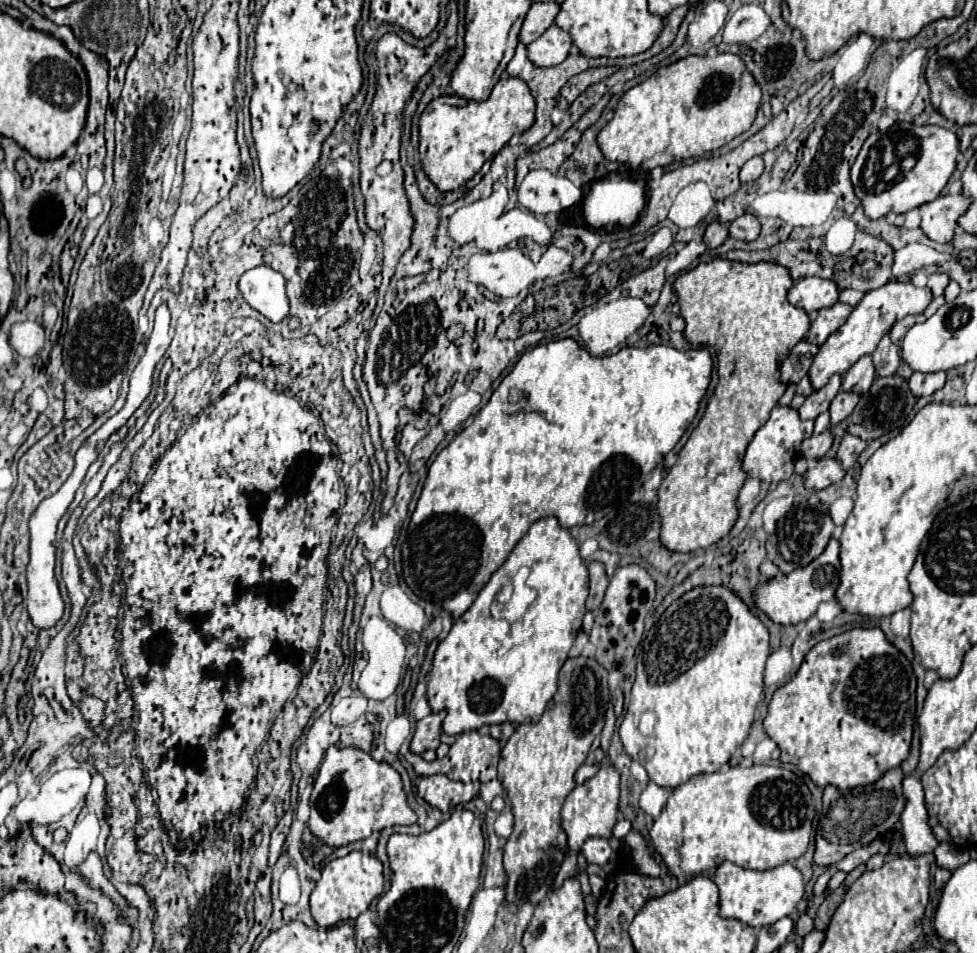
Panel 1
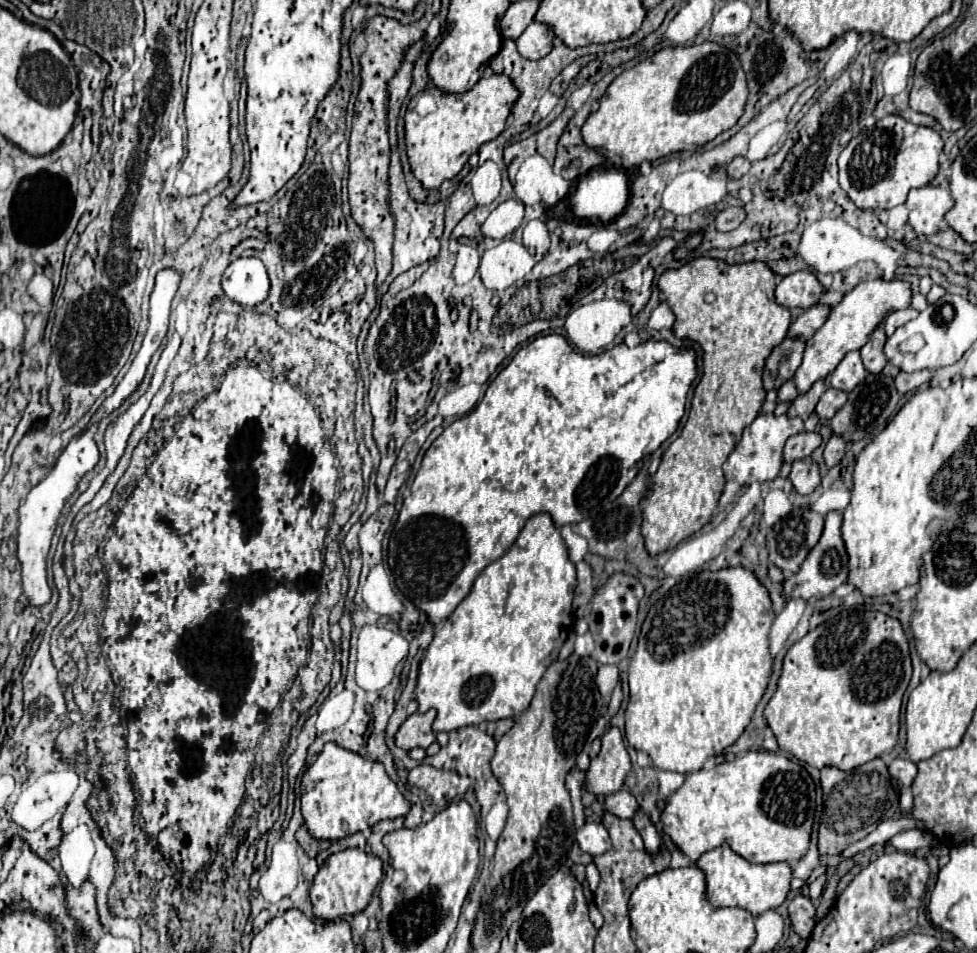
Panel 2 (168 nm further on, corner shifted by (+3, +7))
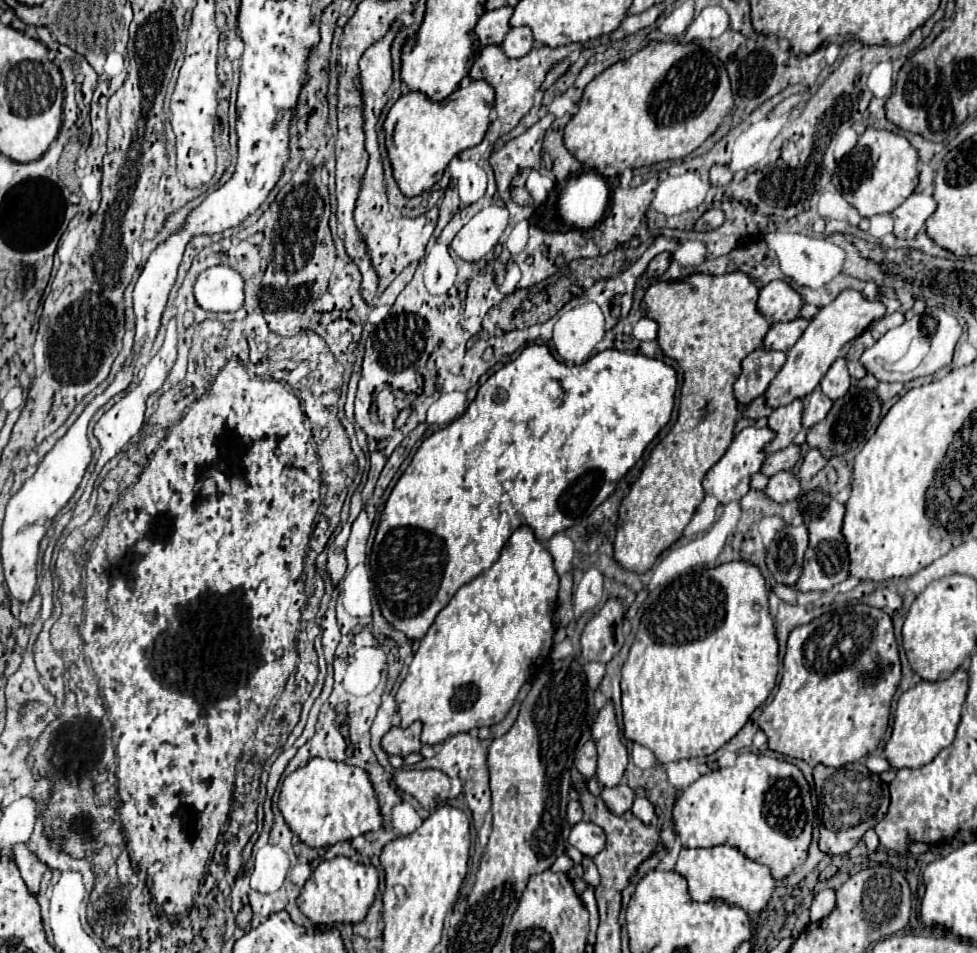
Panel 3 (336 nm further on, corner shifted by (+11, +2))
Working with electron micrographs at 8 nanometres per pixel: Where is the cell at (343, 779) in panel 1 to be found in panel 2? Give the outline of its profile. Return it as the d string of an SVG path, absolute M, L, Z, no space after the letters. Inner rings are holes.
M326 743L324 749L320 751L320 755L316 757L316 761L302 775L300 803L302 803L302 817L304 817L304 823L310 831L310 835L314 839L330 839L330 841L348 837L356 831L366 831L368 827L376 825L378 821L396 819L396 817L406 815L410 811L410 803L402 797L396 783L386 775L382 763L366 761L362 755L346 751L346 749L338 747L336 743ZM306 783L316 783L316 787L312 791L308 791Z

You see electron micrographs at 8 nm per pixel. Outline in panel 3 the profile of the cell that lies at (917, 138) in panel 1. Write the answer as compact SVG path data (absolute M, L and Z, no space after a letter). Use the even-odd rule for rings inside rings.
M868 126L858 138L856 148L838 162L838 168L832 174L832 184L844 196L844 200L860 212L860 216L870 218L874 214L892 212L914 192L920 174L918 162L918 150L906 138L890 130Z

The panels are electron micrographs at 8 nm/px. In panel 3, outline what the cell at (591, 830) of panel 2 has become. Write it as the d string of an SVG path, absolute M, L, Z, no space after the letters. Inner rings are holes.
M578 822L570 836L568 836L568 842L580 850L584 856L590 856L594 858L602 848L604 848L604 832L602 828L598 828L596 824L590 824L590 822Z

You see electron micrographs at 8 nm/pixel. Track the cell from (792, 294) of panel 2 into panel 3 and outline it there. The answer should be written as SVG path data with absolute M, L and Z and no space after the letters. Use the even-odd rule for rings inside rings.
M772 280L760 290L758 310L770 322L786 322L794 320L804 306L802 296L786 282L786 280Z

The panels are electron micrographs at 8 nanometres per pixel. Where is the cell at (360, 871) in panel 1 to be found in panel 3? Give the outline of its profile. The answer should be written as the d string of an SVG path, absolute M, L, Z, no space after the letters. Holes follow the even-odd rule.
M336 856L332 860L324 860L312 872L296 902L300 912L308 916L314 924L356 924L366 918L366 912L374 902L376 890L378 872L374 866L354 862L346 856Z

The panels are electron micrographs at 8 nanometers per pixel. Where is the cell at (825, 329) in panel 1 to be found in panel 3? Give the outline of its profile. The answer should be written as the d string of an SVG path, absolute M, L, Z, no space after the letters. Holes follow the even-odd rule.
M796 318L790 322L776 322L772 324L770 332L764 338L764 348L768 350L790 350L796 340L802 336L802 332L808 328L808 320L806 318Z

